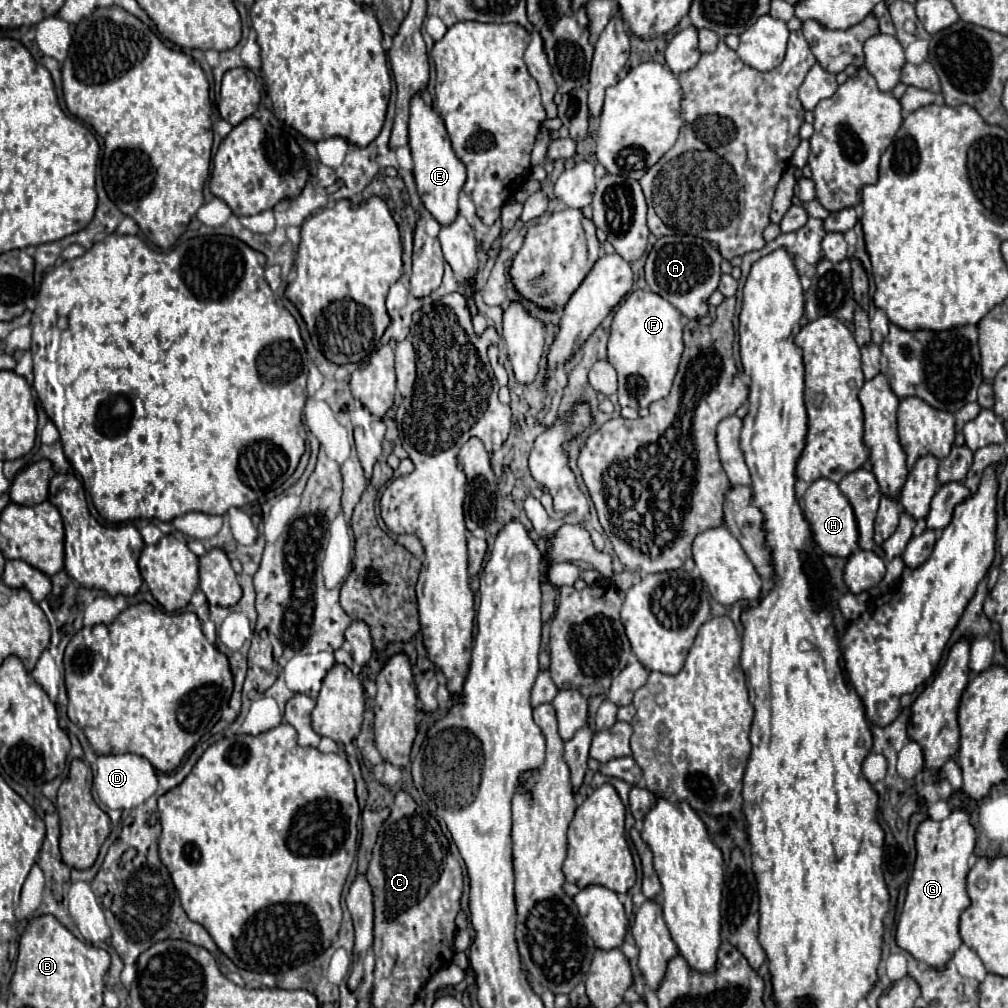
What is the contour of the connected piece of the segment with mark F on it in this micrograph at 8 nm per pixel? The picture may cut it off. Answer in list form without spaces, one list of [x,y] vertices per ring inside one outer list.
[[[633,290],[615,312],[607,352],[607,360],[615,366],[619,376],[619,404],[635,410],[647,408],[649,404],[665,398],[673,386],[683,354],[681,312],[655,292]]]

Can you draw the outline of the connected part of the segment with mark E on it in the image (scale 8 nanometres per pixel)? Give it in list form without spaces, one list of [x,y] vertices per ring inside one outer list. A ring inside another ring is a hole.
[[[415,94],[411,98],[409,114],[409,148],[413,156],[413,176],[417,192],[423,200],[423,206],[435,216],[435,220],[439,224],[449,224],[449,220],[457,216],[457,198],[461,186],[465,184],[465,166],[461,164],[461,160],[457,160],[451,148],[443,118],[433,110],[433,106],[427,106],[423,102],[421,94]]]

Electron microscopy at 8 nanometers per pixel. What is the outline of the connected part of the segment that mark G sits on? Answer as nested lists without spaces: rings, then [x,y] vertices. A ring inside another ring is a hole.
[[[955,810],[943,822],[925,820],[917,828],[915,844],[917,860],[909,880],[905,906],[897,922],[897,946],[933,970],[945,970],[947,962],[961,948],[959,916],[971,904],[965,880],[969,856],[975,848],[975,830],[969,824],[969,816],[963,810]]]

